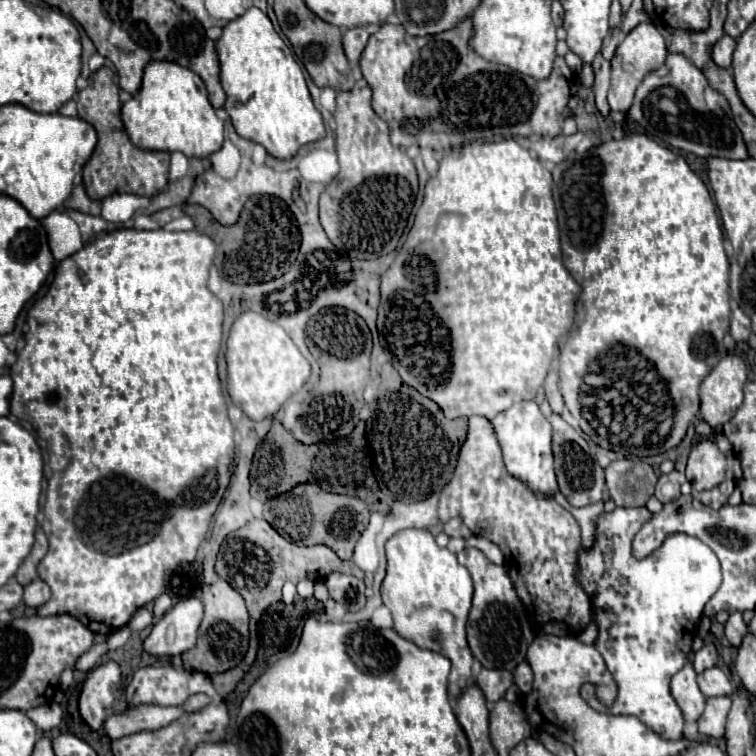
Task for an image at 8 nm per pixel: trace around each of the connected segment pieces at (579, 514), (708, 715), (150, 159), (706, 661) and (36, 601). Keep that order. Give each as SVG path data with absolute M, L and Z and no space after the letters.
M566 500L560 502L562 506L566 506L572 516L578 520L580 528L582 528L582 540L584 540L584 546L592 546L592 538L594 538L594 522L598 518L598 514L602 512L604 508L604 502L596 502L592 506L584 506L584 508L572 508Z
M730 696L708 698L706 700L706 708L704 708L702 716L698 718L700 734L712 736L712 738L722 738L730 706L732 706L732 698Z
M102 66L88 78L84 90L78 92L78 116L90 122L96 128L98 144L92 158L84 164L84 188L92 200L102 200L110 194L136 194L136 196L154 196L168 184L168 152L142 150L134 146L124 130L120 120L120 100L118 86L112 80L112 70Z
M706 642L706 644L694 654L694 670L696 670L696 672L716 666L716 662L718 662L718 650L716 650L716 644L714 644L714 642Z
M36 578L28 586L24 586L24 604L26 606L38 608L44 602L48 602L48 598L50 598L50 590L48 590L48 586L46 586L44 580Z

